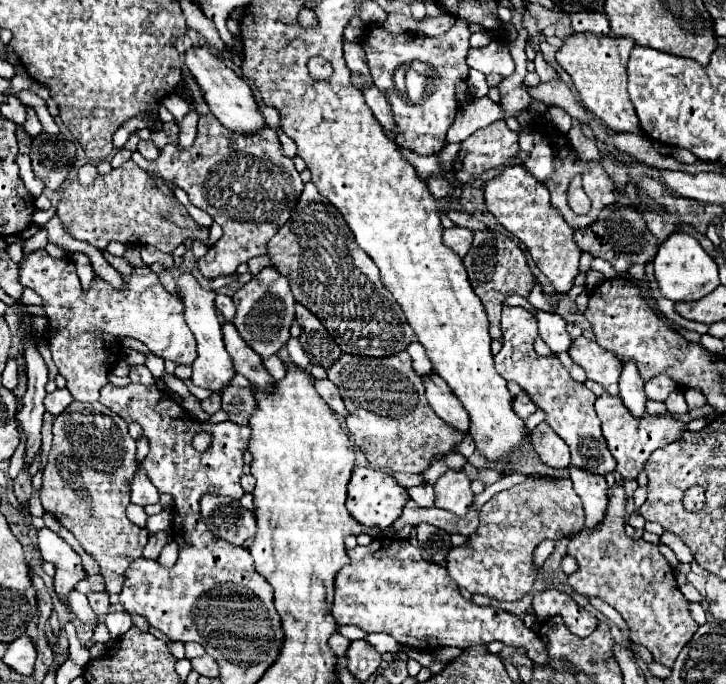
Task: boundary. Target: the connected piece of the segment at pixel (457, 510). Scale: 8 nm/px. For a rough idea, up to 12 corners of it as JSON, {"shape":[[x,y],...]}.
{"shape":[[448,470],[434,484],[436,506],[464,516],[472,504],[470,480]]}

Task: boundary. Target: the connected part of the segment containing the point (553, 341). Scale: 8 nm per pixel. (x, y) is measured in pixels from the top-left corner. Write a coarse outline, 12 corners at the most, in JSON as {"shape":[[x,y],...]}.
{"shape":[[536,310],[540,338],[560,354],[572,338],[556,312]]}

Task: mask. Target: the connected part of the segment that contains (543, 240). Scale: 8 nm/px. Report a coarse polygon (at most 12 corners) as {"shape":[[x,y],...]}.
{"shape":[[524,166],[486,182],[494,223],[566,294],[582,252]]}

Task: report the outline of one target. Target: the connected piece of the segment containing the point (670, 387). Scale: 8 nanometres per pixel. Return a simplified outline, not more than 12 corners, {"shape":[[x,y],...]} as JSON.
{"shape":[[664,374],[646,382],[646,396],[664,402],[676,384]]}

